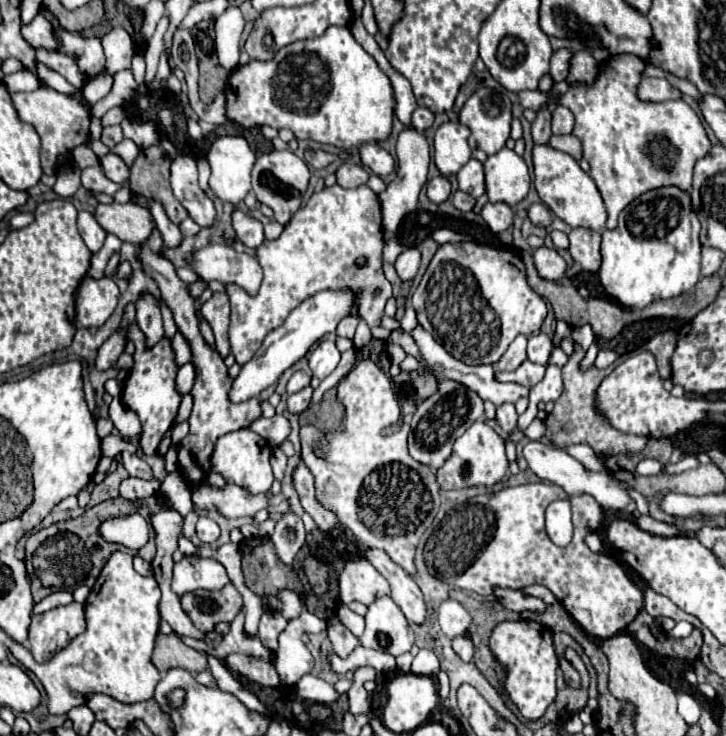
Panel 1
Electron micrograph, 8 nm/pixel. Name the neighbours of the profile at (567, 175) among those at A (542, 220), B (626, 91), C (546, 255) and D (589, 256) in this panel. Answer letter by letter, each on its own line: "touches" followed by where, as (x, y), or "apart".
A: touches (547, 207)
B: touches (601, 197)
C: apart
D: touches (588, 228)

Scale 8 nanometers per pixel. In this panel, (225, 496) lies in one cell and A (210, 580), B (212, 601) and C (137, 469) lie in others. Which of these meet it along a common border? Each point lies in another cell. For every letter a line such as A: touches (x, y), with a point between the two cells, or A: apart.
A: apart
B: apart
C: apart

